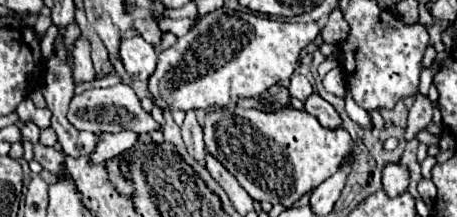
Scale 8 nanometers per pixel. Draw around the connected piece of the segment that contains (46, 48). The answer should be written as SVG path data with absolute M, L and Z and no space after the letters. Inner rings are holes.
M49 27L47 35L41 41L41 55L43 55L43 59L47 59L53 53L53 35L57 35L57 27Z

